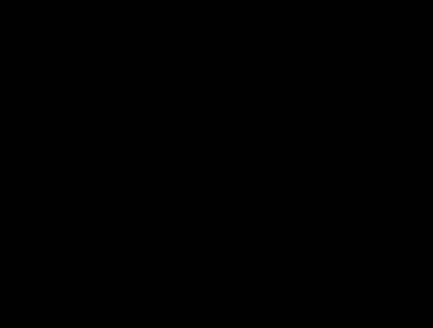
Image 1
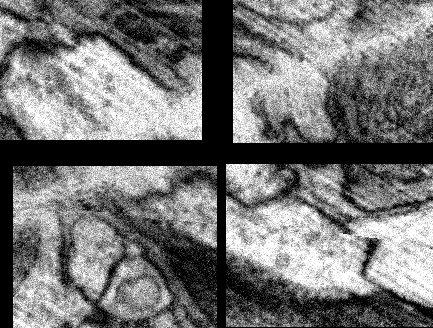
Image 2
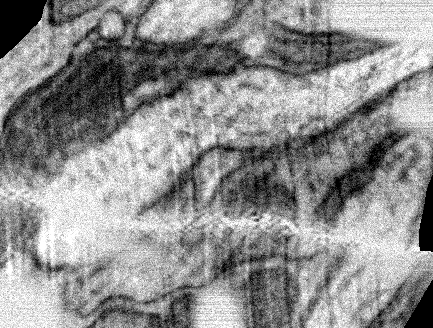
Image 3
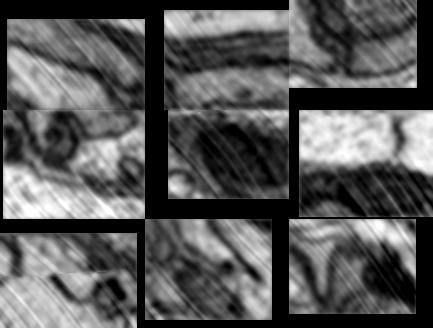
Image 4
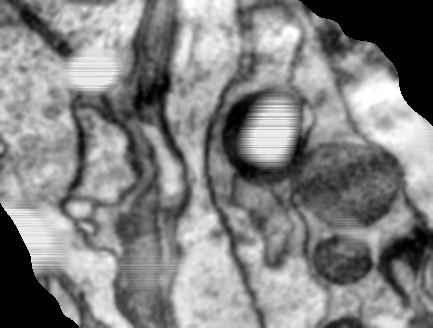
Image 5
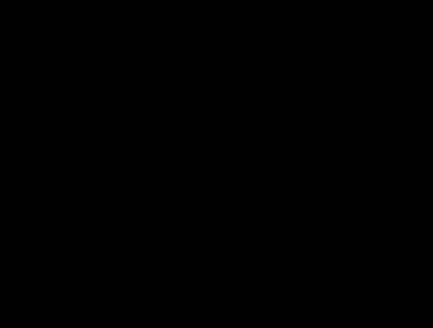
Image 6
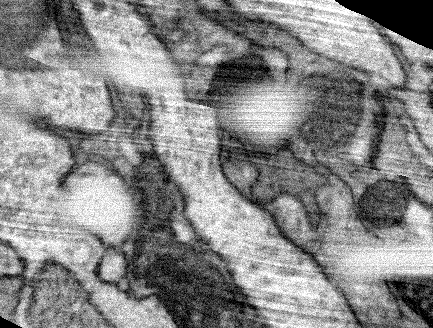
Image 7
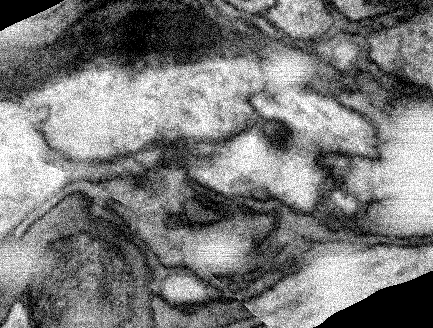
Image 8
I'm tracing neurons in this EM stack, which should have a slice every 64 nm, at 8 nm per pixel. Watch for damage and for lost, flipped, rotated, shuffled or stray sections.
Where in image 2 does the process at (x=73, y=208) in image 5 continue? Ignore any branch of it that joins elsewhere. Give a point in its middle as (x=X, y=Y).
(x=163, y=325)

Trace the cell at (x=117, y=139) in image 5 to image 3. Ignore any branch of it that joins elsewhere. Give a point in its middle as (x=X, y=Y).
(x=182, y=12)

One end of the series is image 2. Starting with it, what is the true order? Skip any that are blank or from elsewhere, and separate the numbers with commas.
2, 8, 4, 3, 7, 5

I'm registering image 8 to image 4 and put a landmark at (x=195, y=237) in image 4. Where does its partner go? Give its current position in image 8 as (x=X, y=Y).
(x=331, y=117)

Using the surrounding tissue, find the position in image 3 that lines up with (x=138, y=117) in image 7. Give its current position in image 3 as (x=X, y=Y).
(x=273, y=62)

